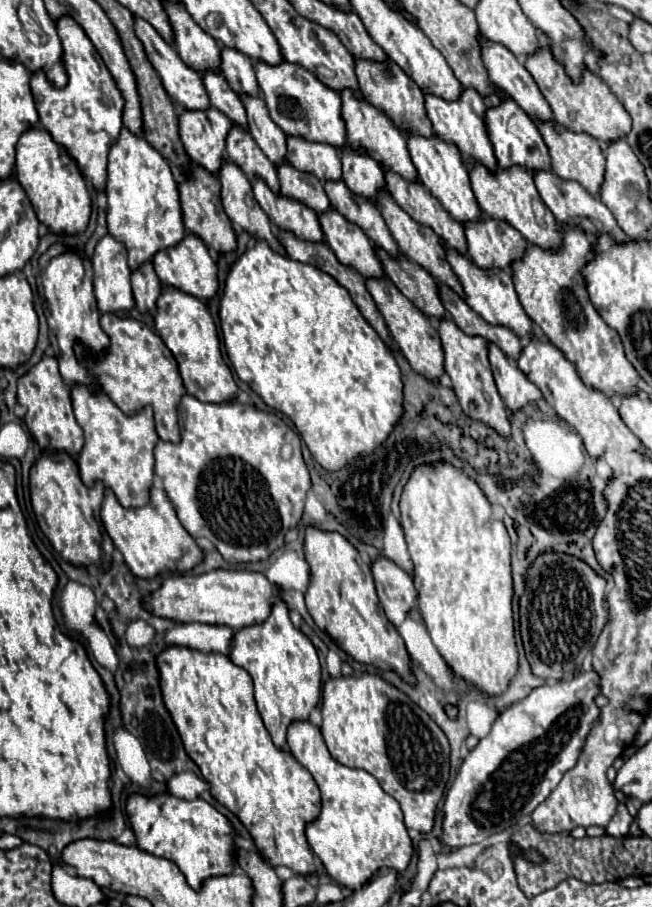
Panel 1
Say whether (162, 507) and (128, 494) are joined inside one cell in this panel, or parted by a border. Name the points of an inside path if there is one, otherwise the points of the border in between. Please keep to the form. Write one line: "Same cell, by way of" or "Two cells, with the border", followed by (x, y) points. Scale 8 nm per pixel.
Two cells, with the border (105, 489), (110, 489), (124, 508), (141, 508), (149, 504), (151, 489), (155, 485)

